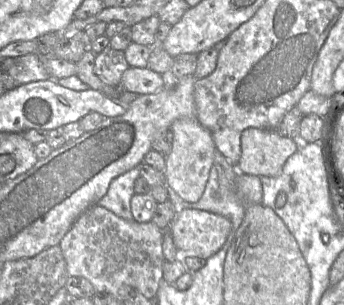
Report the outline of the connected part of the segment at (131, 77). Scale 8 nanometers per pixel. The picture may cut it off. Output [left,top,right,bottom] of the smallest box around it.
[120,67,168,96]

